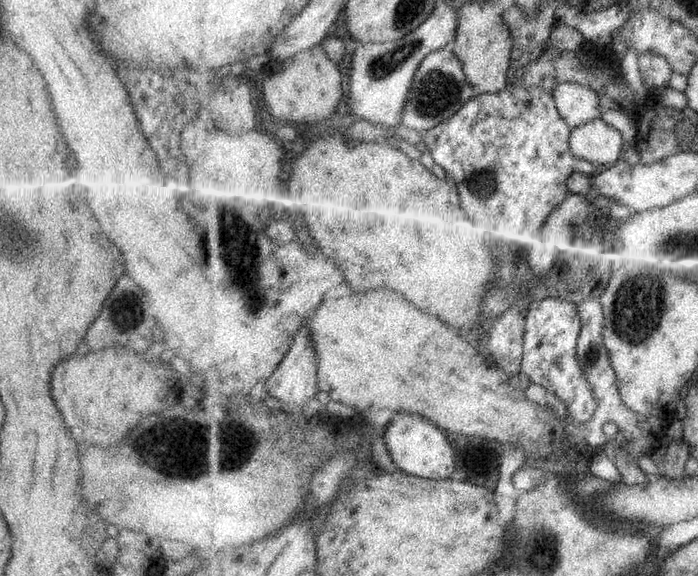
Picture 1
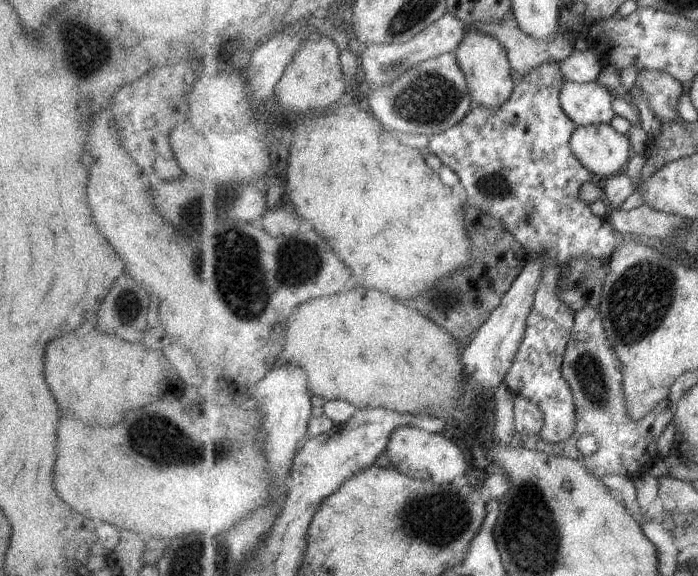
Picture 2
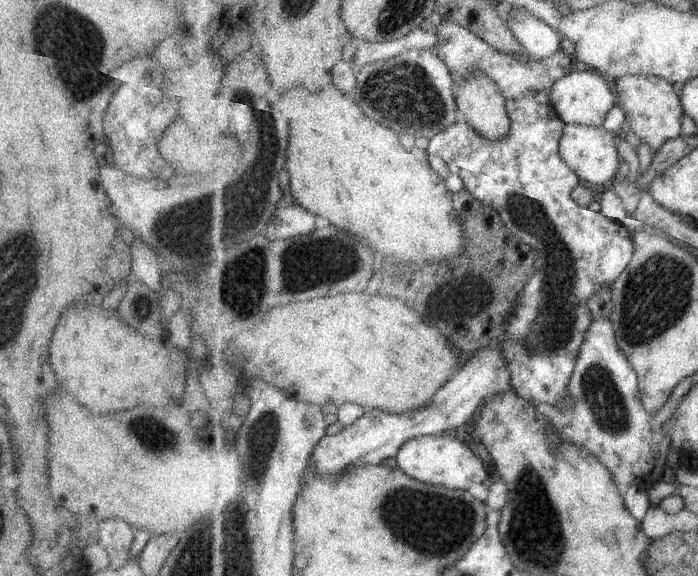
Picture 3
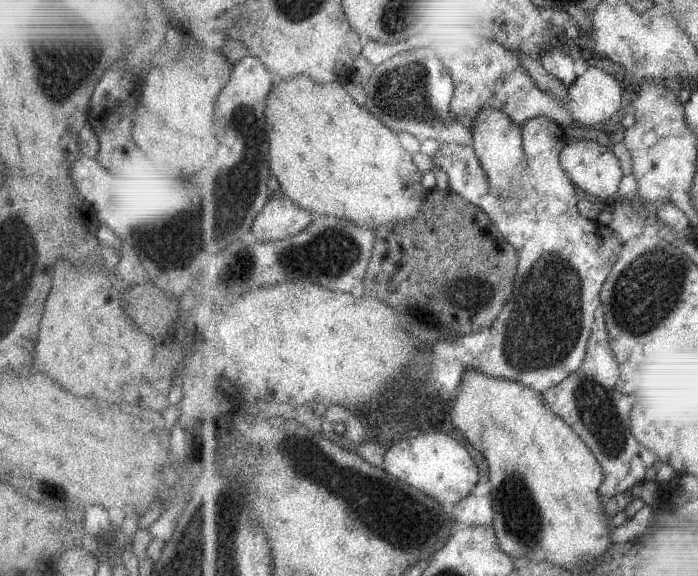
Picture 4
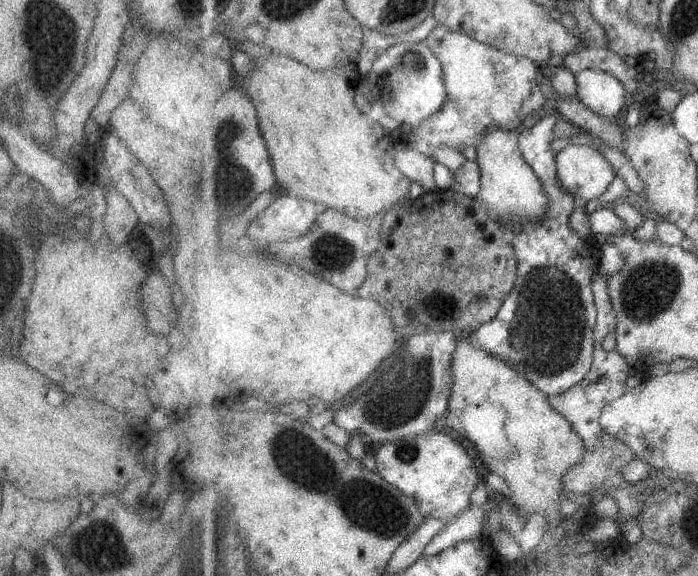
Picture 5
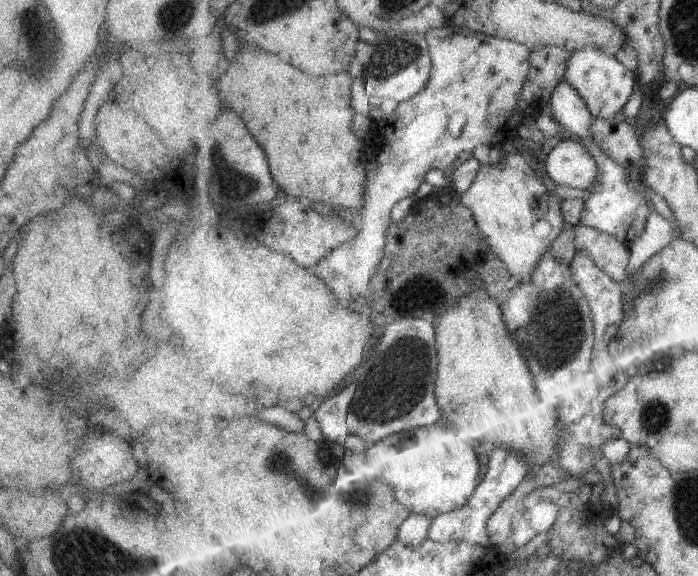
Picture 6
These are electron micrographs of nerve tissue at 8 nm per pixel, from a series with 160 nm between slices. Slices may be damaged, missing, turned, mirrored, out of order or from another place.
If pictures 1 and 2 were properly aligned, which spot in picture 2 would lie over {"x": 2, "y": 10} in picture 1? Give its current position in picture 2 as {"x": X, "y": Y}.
{"x": 7, "y": 10}

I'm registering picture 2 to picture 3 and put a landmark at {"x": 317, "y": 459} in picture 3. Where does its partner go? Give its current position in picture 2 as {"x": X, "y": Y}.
{"x": 308, "y": 457}

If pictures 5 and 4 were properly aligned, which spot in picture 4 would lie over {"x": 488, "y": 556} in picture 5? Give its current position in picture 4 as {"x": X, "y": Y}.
{"x": 488, "y": 556}

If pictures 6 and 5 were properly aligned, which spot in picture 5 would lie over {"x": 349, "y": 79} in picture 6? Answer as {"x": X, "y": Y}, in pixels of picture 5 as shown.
{"x": 354, "y": 70}

